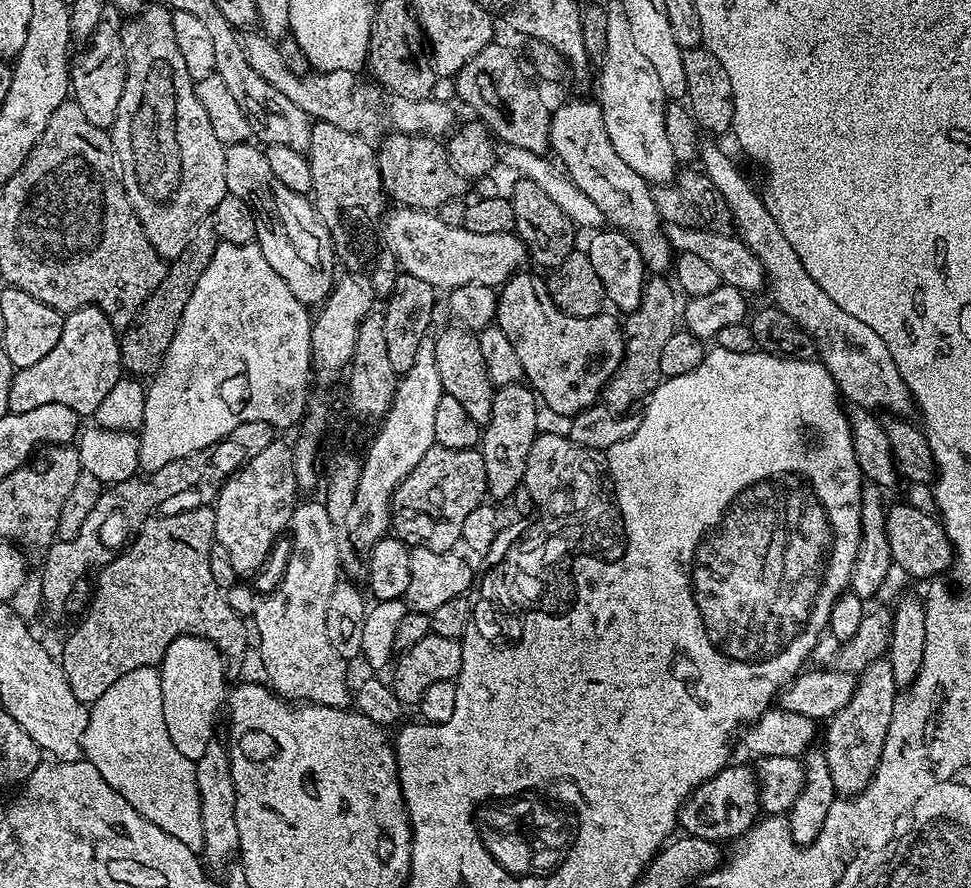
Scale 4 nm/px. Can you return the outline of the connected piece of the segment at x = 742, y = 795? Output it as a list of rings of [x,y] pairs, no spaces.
[[[732,762],[718,774],[714,774],[714,778],[704,780],[688,795],[688,801],[681,806],[678,813],[678,824],[681,829],[685,828],[683,831],[687,835],[717,842],[725,842],[724,840],[732,842],[752,829],[752,825],[756,823],[761,812],[760,783],[756,781],[755,771],[749,765],[747,768],[744,764]]]

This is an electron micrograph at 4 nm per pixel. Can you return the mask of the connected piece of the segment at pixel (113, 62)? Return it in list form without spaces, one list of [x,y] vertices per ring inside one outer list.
[[[111,19],[101,20],[100,25],[88,37],[80,53],[70,60],[70,96],[78,106],[82,106],[82,114],[94,122],[94,126],[108,130],[118,118],[118,102],[122,102],[122,94],[126,86],[126,54],[122,46],[120,28],[112,25]]]

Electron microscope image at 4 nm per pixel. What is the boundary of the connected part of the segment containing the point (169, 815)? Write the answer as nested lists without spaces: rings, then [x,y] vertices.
[[[159,667],[130,670],[130,674],[122,674],[98,702],[90,708],[108,708],[108,748],[116,748],[116,784],[118,789],[124,788],[122,794],[128,796],[146,796],[146,808],[139,808],[138,814],[154,826],[166,830],[166,834],[174,834],[178,842],[186,842],[186,846],[197,850],[203,849],[202,810],[200,795],[196,781],[196,766],[187,760],[170,742],[170,730],[166,730],[166,714],[162,714],[162,678]]]

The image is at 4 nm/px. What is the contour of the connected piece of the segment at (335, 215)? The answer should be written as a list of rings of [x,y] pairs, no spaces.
[[[321,120],[315,121],[312,126],[312,133],[310,134],[310,146],[306,153],[308,161],[310,162],[310,174],[312,175],[312,191],[310,193],[311,199],[316,206],[316,212],[322,218],[322,222],[326,226],[326,230],[330,230],[332,235],[332,245],[336,247],[336,254],[341,265],[344,264],[345,269],[360,270],[367,260],[372,260],[376,256],[376,236],[378,240],[378,233],[382,228],[382,217],[385,215],[386,207],[384,208],[384,200],[386,201],[386,193],[384,190],[384,183],[380,177],[380,161],[378,159],[378,152],[375,147],[371,148],[370,145],[364,141],[365,137],[359,132],[351,132],[350,130],[342,130],[339,126],[330,126],[330,122],[322,122]]]

